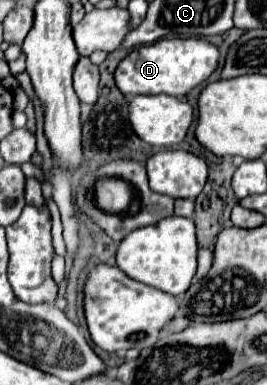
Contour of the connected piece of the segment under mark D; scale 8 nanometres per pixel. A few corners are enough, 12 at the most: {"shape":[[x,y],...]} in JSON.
{"shape":[[204,39],[132,49],[114,81],[128,95],[184,97],[218,65]]}

